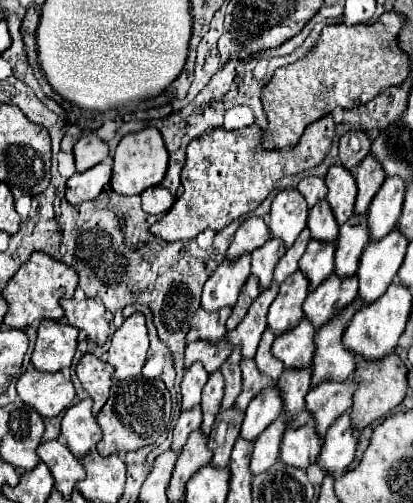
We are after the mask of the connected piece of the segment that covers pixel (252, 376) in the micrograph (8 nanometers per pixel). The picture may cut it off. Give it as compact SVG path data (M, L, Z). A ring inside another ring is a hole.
M241 359L241 373L243 373L243 391L241 391L241 395L237 397L235 405L239 405L239 409L245 411L247 405L249 405L249 401L251 401L259 391L263 391L267 385L271 385L273 381L257 369L257 365L255 365L253 359Z

